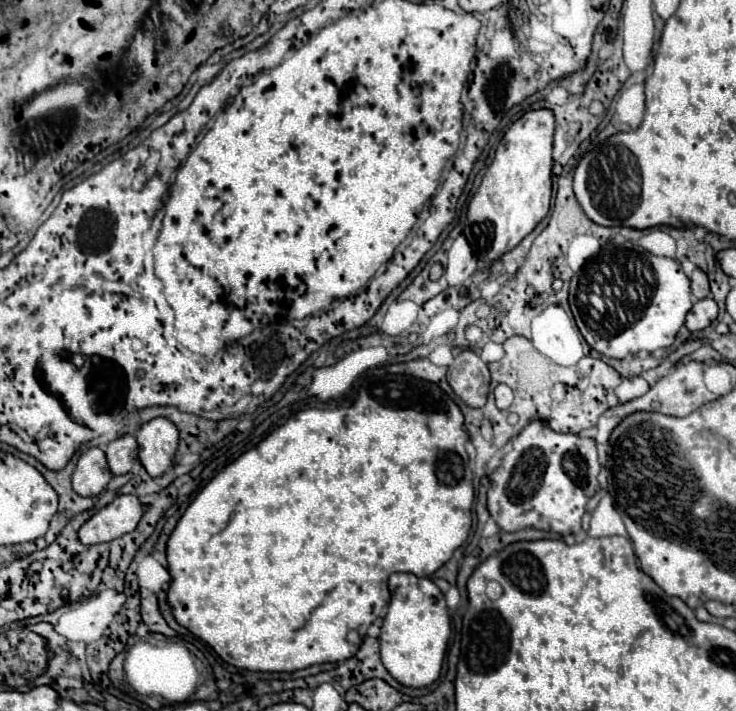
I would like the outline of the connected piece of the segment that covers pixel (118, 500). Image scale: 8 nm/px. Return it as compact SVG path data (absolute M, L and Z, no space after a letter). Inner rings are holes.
M116 496L108 506L100 508L86 524L82 524L78 540L82 544L110 542L126 532L132 532L142 518L142 512L144 506L136 496Z

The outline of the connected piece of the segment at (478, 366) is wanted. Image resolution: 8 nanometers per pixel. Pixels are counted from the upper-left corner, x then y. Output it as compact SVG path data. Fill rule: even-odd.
M460 352L454 358L454 364L448 366L446 378L464 404L472 408L482 408L486 404L486 396L490 390L490 372L476 352Z

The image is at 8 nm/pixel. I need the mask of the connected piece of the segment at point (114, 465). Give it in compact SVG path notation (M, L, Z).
M124 434L106 446L106 458L112 474L126 474L138 458L138 442L134 436Z

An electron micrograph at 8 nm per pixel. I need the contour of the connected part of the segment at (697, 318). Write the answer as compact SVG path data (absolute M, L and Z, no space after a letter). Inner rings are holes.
M708 296L708 298L696 300L686 316L686 328L690 332L704 330L716 322L716 316L718 316L718 306L716 306L714 298Z

